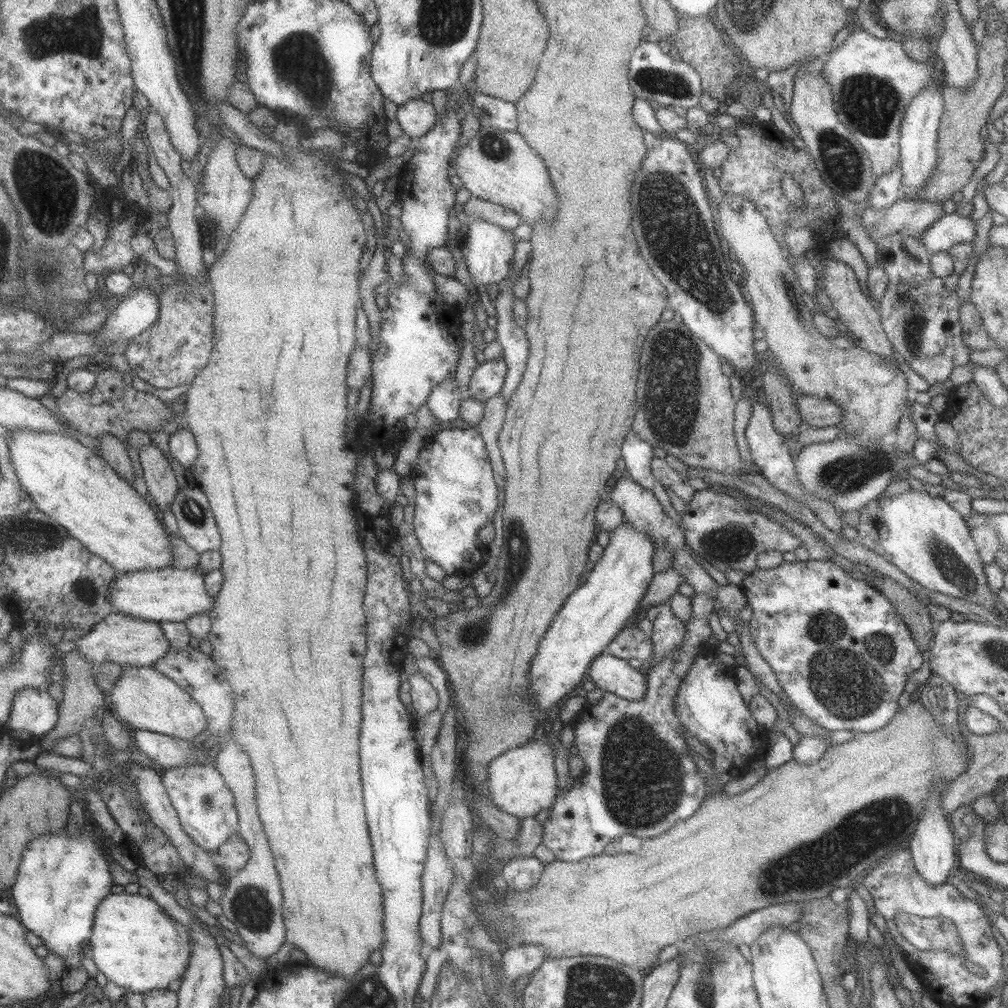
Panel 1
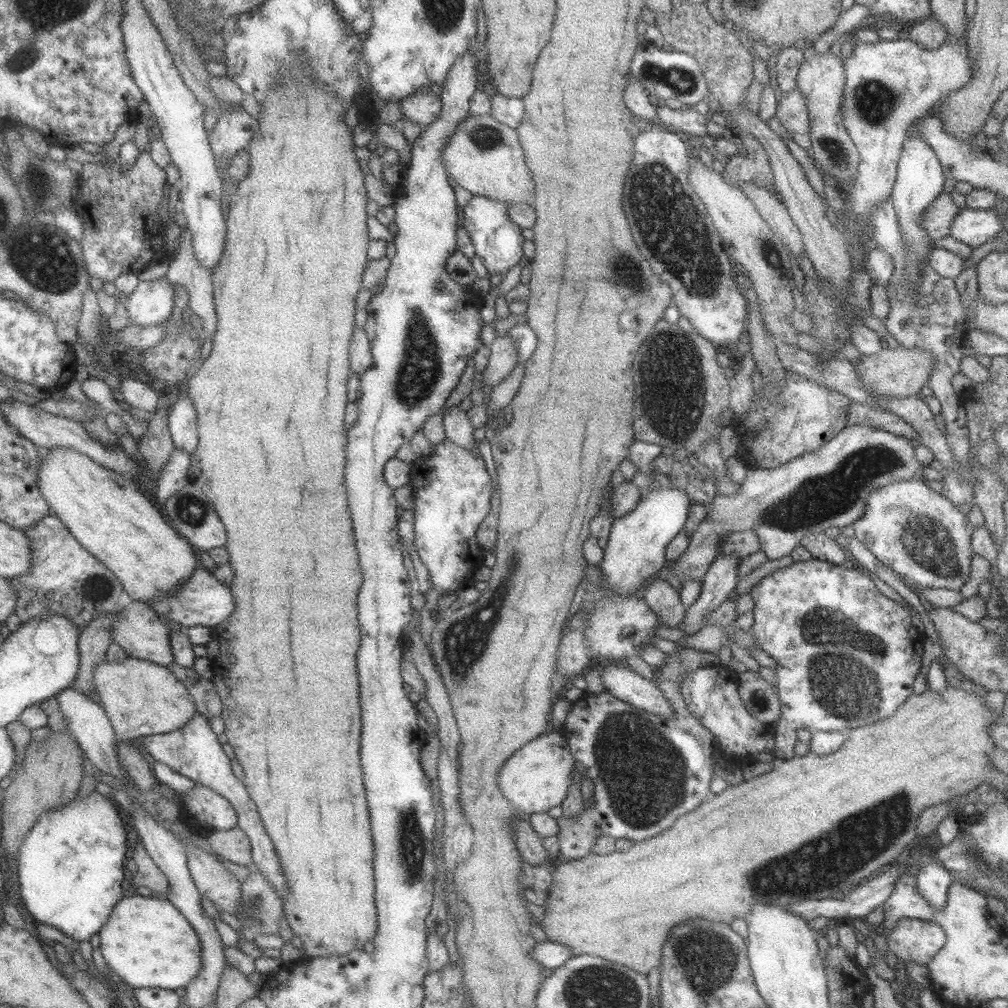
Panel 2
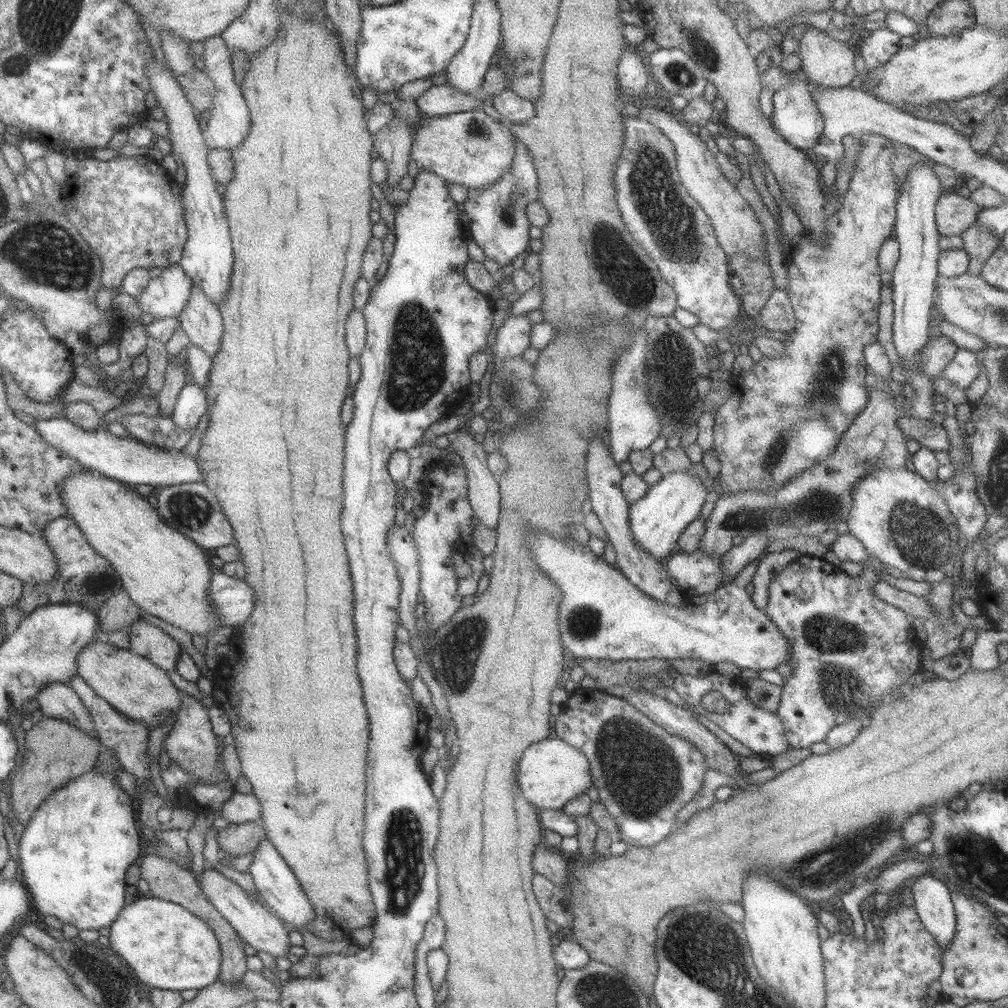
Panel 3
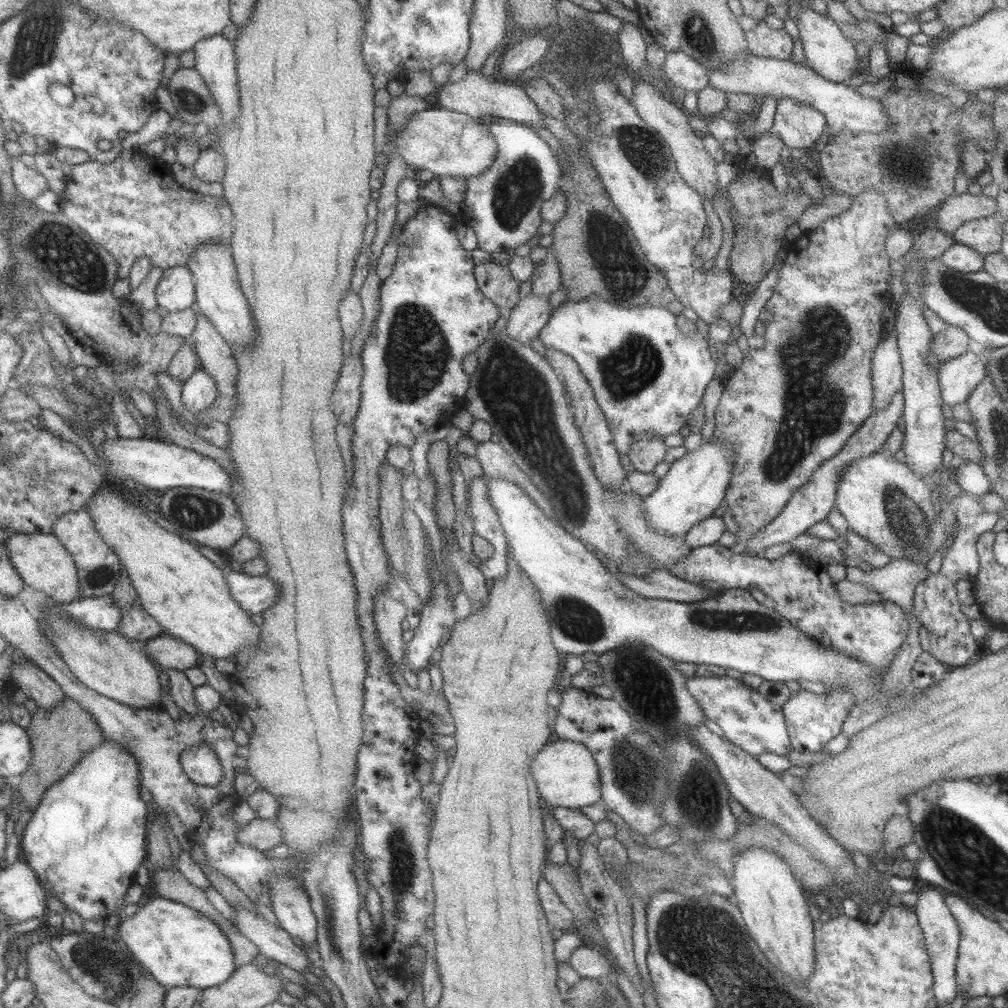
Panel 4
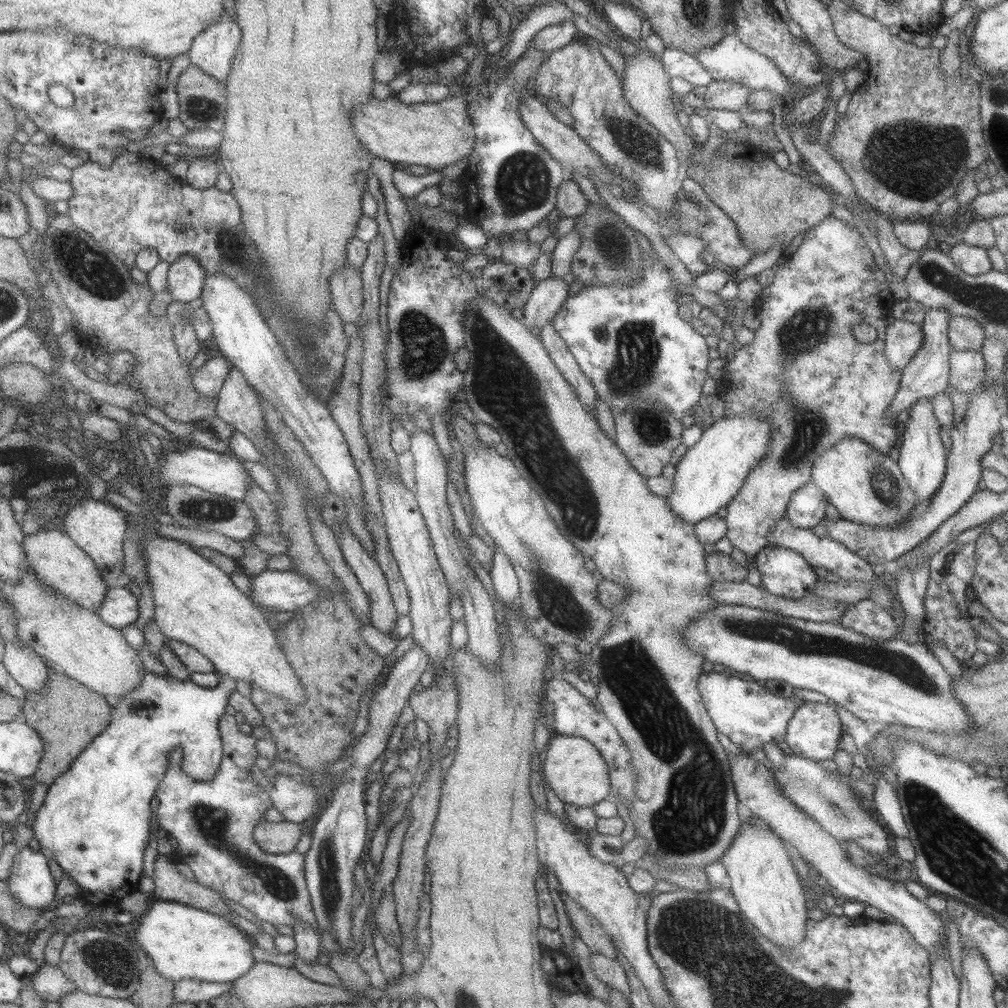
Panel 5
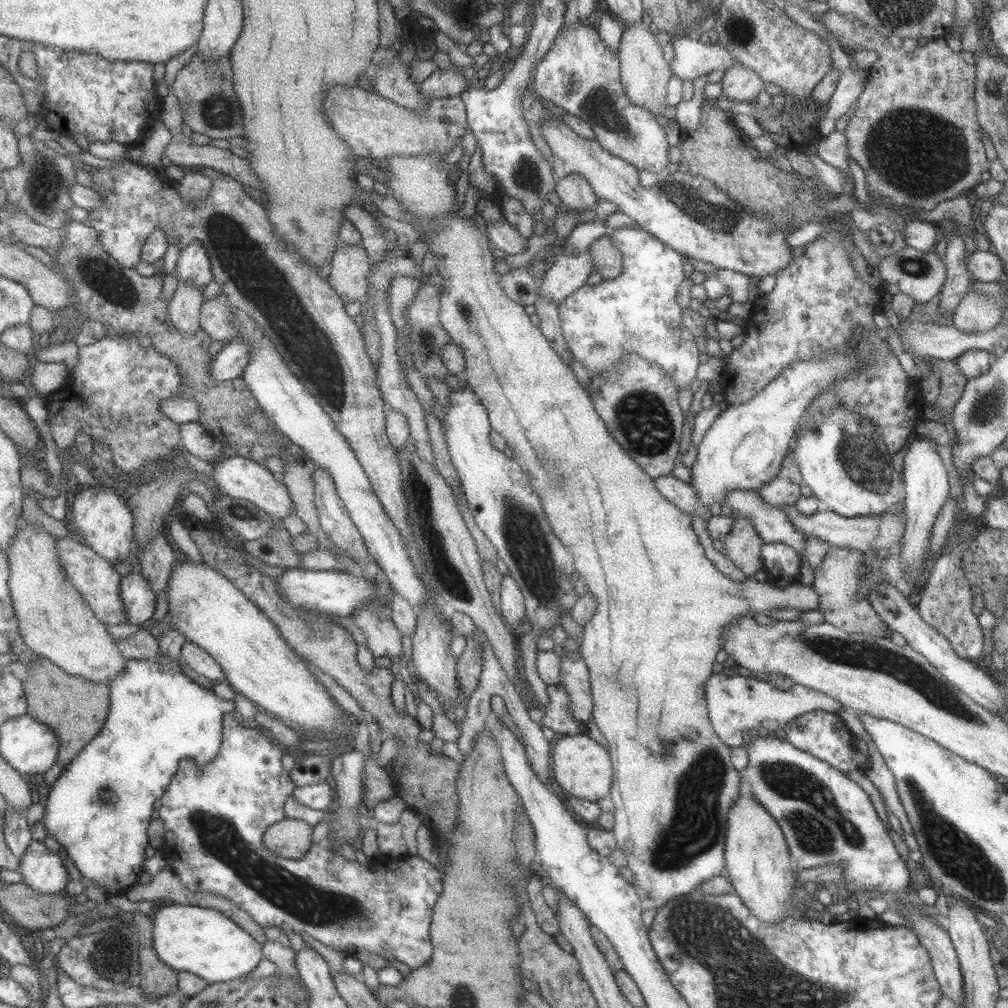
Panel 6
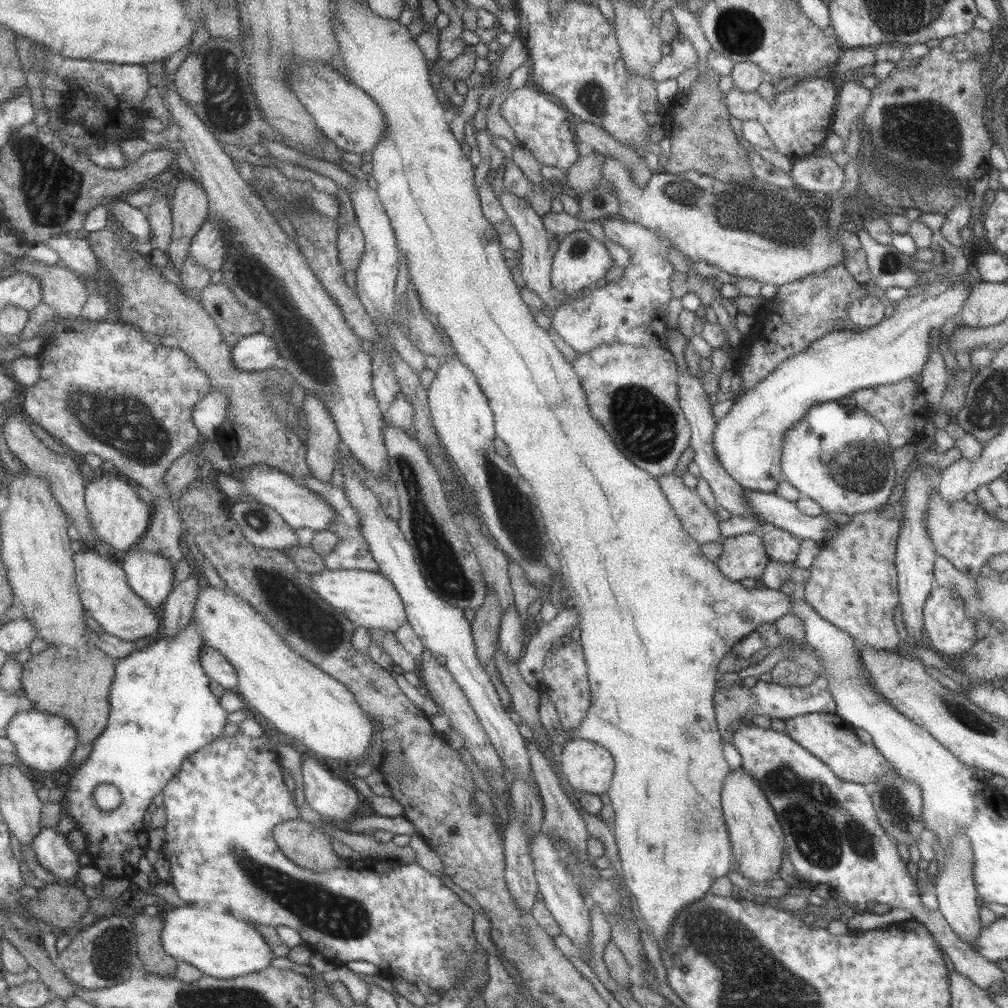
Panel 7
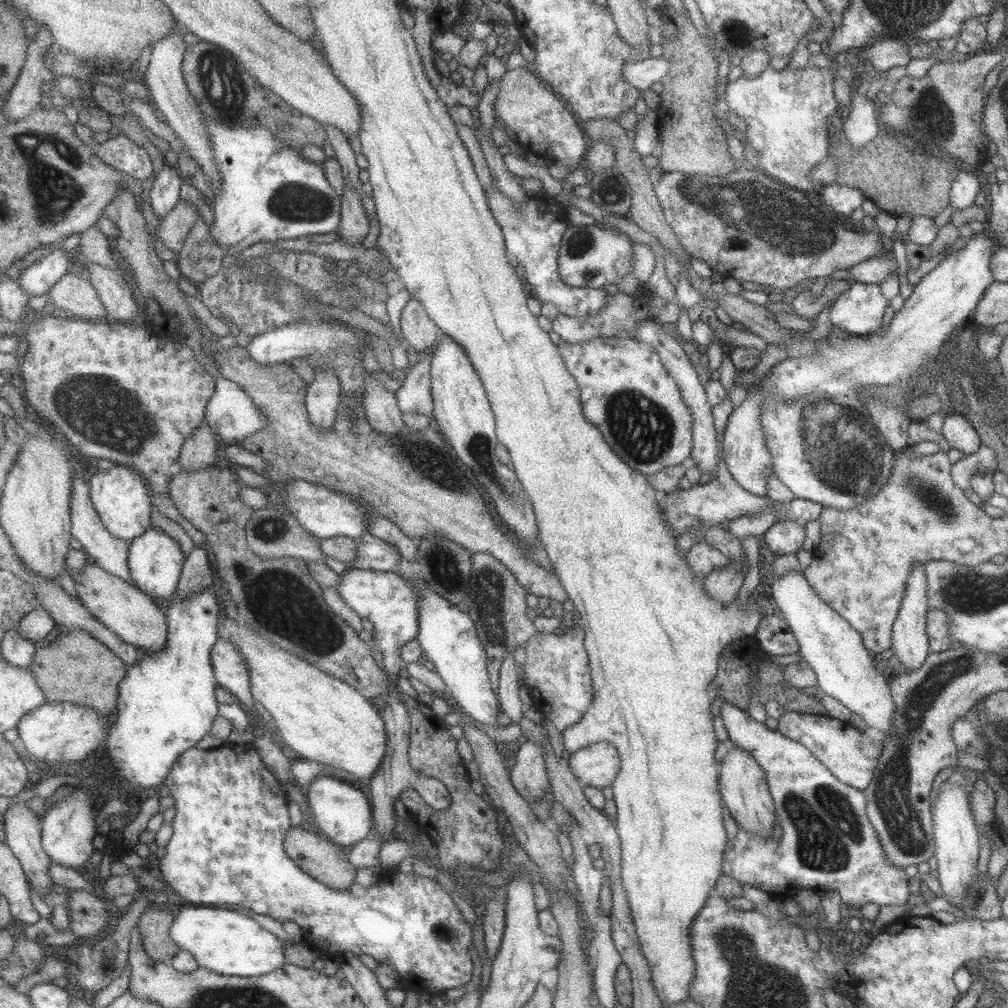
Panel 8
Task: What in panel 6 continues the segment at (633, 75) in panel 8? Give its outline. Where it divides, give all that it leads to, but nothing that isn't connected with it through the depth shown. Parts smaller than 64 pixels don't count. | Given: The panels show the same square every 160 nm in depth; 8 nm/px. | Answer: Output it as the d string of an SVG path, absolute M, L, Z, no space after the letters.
M683 36L671 41L674 57L669 64L672 75L683 80L695 78L713 70L729 70L738 60L719 43L703 44L695 36Z

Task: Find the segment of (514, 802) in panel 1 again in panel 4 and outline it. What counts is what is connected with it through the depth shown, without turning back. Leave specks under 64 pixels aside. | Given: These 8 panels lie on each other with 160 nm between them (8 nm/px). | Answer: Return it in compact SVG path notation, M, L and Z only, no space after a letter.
M557 739L547 741L529 762L530 777L534 780L541 801L549 808L580 809L600 801L600 776L597 764L585 746L578 742Z

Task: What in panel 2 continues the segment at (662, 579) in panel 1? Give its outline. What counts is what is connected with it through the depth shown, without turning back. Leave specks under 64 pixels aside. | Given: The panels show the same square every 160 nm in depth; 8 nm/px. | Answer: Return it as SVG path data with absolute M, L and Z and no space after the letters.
M847 426L815 450L800 454L779 466L768 469L750 467L735 494L717 494L712 499L705 519L694 526L695 531L689 538L685 552L674 563L666 566L662 575L670 571L681 583L688 578L701 580L713 558L717 557L720 538L729 531L754 530L760 542L760 550L765 553L767 560L777 560L799 545L805 533L824 532L831 526L841 529L855 522L864 513L869 493L890 482L914 478L925 466L916 460L913 446L905 437L870 427Z

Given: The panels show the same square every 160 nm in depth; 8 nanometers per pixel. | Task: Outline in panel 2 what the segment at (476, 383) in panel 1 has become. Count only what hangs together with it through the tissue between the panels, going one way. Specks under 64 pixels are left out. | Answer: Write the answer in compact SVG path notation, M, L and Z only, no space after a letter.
M506 335L496 336L489 345L490 355L486 367L480 372L481 384L497 386L517 365L513 341Z

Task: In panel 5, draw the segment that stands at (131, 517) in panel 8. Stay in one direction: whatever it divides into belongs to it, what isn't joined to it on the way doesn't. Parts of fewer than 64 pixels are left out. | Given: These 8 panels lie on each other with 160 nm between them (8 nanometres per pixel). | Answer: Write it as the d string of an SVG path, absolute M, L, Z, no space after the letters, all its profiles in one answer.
M86 495L82 503L73 506L64 518L64 528L66 533L93 559L101 578L108 584L108 588L113 588L119 573L123 571L124 551L123 544L126 537L126 530L130 523L130 516L114 507L104 499L93 499Z

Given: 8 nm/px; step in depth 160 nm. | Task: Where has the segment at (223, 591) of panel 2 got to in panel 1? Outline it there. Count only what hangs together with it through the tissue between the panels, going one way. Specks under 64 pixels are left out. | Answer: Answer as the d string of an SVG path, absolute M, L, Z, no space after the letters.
M174 567L117 573L109 585L109 598L117 612L157 624L185 622L197 613L207 613L215 600L205 592L202 574L197 574L192 569Z

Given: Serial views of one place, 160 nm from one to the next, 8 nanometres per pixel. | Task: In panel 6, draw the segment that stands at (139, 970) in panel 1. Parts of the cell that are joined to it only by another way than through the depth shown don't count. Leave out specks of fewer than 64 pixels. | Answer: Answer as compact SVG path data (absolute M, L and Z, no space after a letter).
M157 904L150 917L153 923L152 946L161 962L173 970L189 971L208 983L245 977L262 958L262 945L217 910Z

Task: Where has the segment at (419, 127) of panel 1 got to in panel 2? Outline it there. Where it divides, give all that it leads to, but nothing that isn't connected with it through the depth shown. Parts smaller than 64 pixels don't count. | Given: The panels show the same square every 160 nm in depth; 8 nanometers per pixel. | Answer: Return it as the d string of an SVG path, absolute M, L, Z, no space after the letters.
M416 91L398 102L402 118L413 124L425 127L437 118L440 111L440 98L429 92Z

